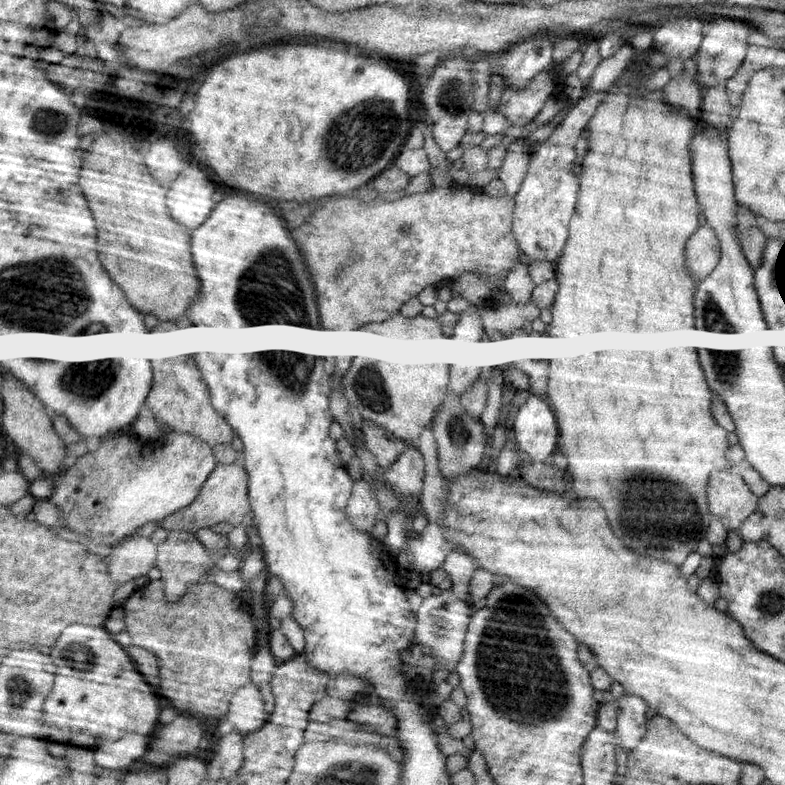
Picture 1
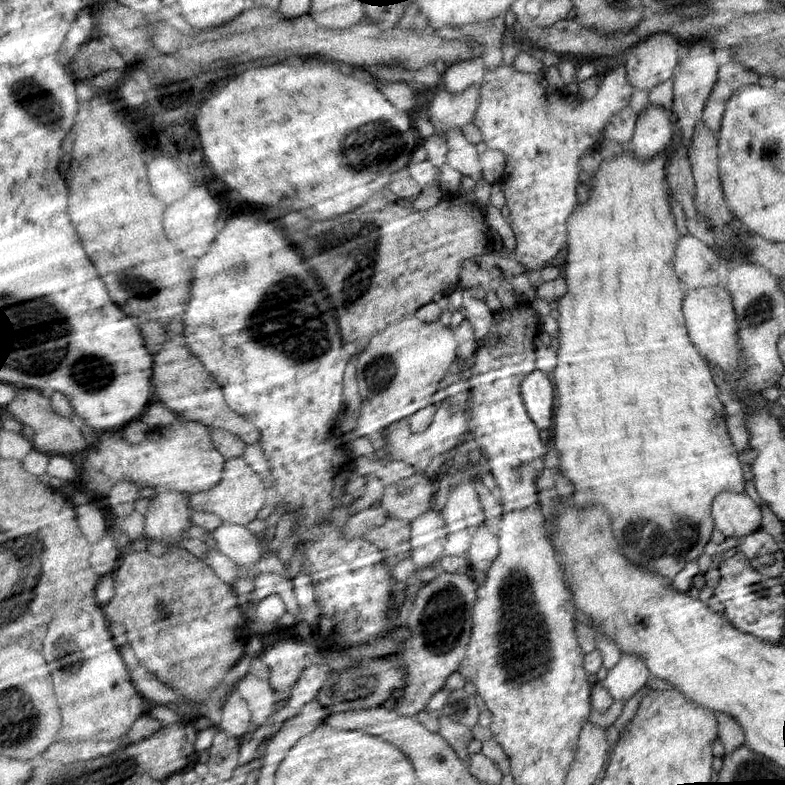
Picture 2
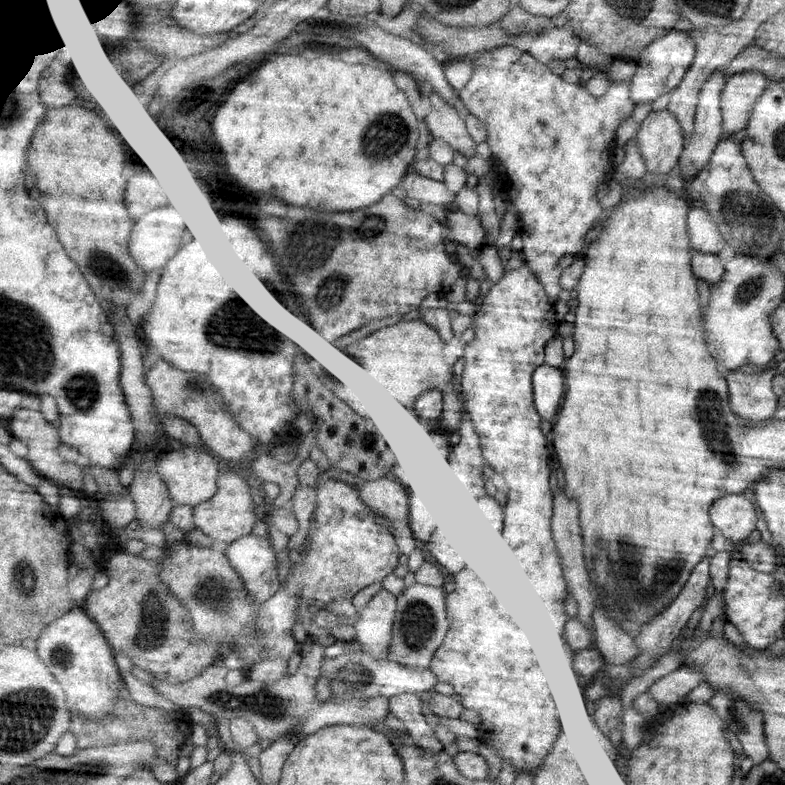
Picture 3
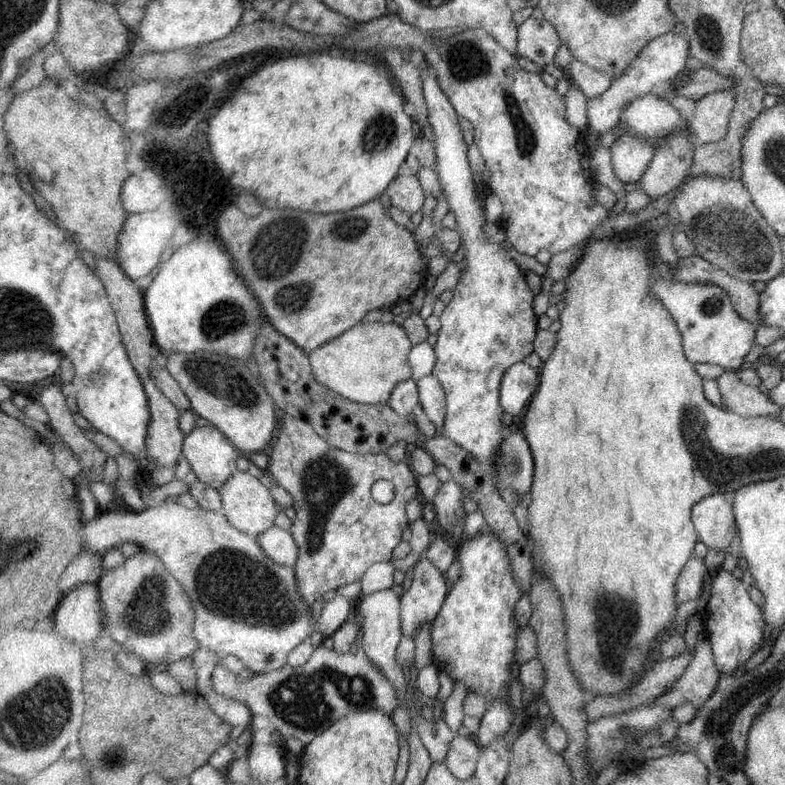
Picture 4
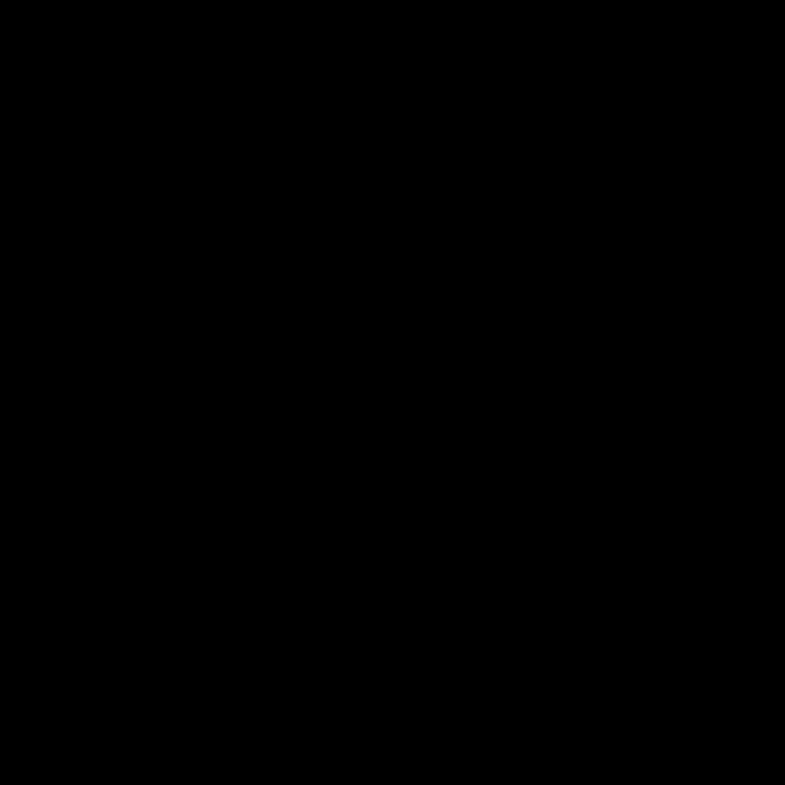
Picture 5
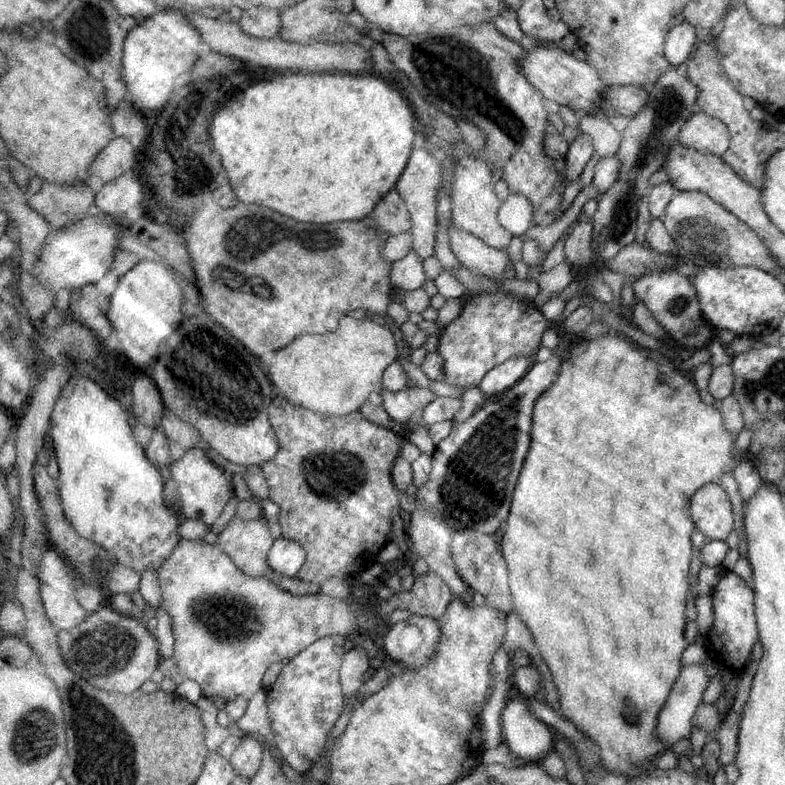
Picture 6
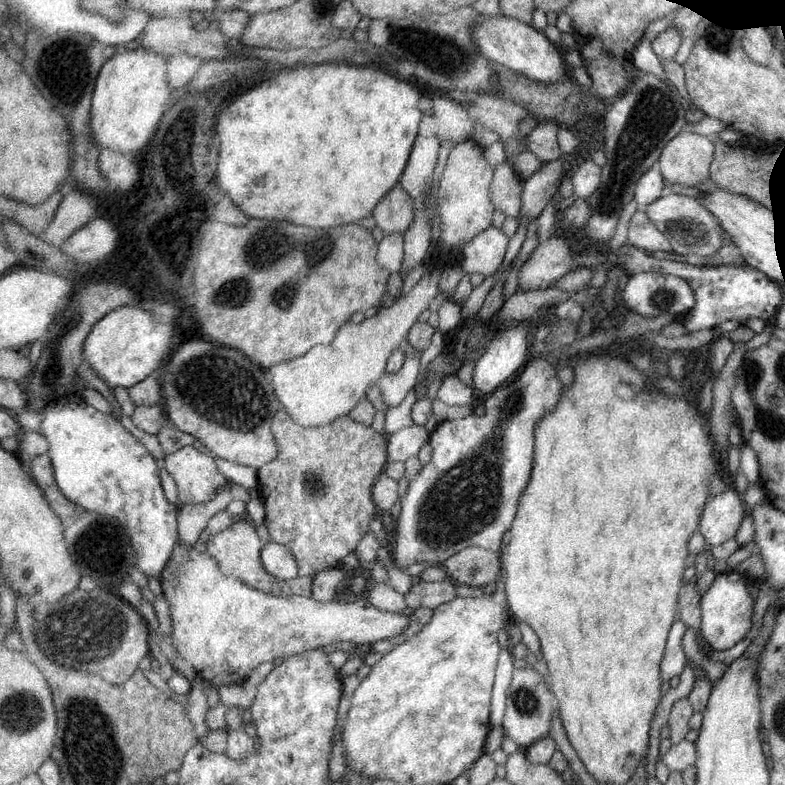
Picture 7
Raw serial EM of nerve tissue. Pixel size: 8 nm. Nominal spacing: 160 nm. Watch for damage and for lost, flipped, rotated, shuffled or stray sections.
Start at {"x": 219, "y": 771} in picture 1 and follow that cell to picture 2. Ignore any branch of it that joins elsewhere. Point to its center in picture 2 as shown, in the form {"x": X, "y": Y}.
{"x": 223, "y": 758}

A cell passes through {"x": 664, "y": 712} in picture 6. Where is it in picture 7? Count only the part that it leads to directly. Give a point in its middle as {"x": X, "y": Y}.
{"x": 673, "y": 662}

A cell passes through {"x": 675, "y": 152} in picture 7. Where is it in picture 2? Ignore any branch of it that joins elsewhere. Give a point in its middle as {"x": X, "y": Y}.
{"x": 730, "y": 75}

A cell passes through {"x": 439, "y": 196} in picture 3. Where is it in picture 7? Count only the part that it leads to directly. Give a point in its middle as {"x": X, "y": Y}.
{"x": 396, "y": 212}

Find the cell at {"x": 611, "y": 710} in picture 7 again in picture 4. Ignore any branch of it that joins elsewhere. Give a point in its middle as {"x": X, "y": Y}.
{"x": 624, "y": 441}

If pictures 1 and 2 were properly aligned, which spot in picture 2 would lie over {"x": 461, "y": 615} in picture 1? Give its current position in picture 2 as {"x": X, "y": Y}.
{"x": 472, "y": 598}

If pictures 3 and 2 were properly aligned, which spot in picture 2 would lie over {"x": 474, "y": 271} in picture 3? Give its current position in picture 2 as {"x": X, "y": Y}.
{"x": 467, "y": 270}

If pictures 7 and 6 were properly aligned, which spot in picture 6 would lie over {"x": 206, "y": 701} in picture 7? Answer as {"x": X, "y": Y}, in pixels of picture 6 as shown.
{"x": 212, "y": 704}

